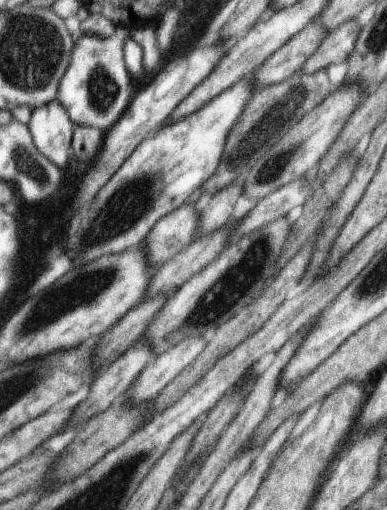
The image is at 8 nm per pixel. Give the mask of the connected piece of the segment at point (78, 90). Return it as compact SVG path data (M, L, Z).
M120 24L112 36L84 34L75 43L72 61L58 92L58 99L68 108L76 125L112 129L130 112L131 103L139 92L133 75L128 71L125 43L132 37L134 27Z

